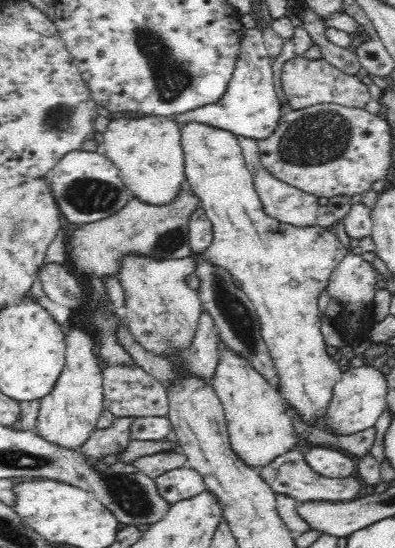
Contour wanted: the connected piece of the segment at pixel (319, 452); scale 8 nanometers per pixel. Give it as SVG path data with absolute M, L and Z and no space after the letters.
M316 446L304 453L304 460L317 472L329 478L342 478L356 475L355 461L343 452Z

